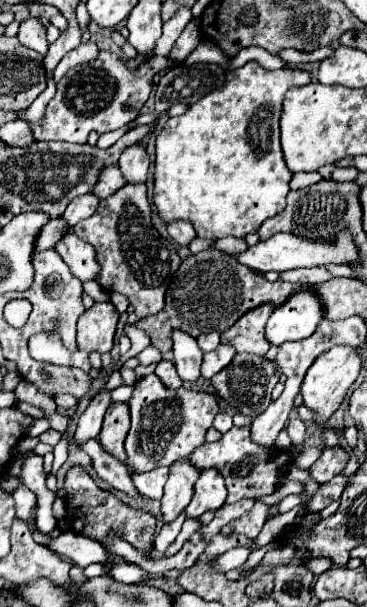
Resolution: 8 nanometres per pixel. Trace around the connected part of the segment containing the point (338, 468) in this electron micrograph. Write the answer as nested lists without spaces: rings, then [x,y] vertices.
[[[324,448],[322,456],[310,466],[310,476],[322,484],[328,482],[328,478],[334,478],[342,472],[342,468],[348,462],[348,452],[342,448]]]

